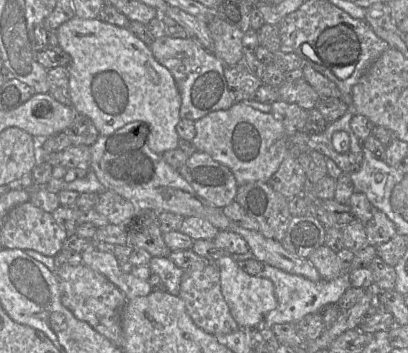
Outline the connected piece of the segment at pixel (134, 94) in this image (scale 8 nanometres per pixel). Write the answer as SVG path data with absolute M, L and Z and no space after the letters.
M76 16L59 26L58 45L70 56L69 94L72 108L92 120L100 135L110 136L128 123L139 121L149 127L148 147L157 154L178 148L176 127L180 121L181 95L171 72L153 56L151 49L126 27Z

